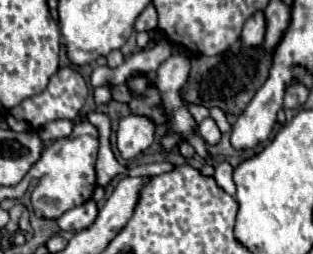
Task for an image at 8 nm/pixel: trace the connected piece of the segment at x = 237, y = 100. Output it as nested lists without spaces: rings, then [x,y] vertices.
[[[235,45],[229,51],[215,57],[205,57],[205,55],[191,57],[191,75],[183,89],[185,101],[189,105],[199,103],[205,107],[221,107],[231,115],[239,115],[253,99],[257,89],[267,81],[269,69],[273,65],[273,53],[275,49],[271,49],[267,55],[261,45],[259,47]]]

